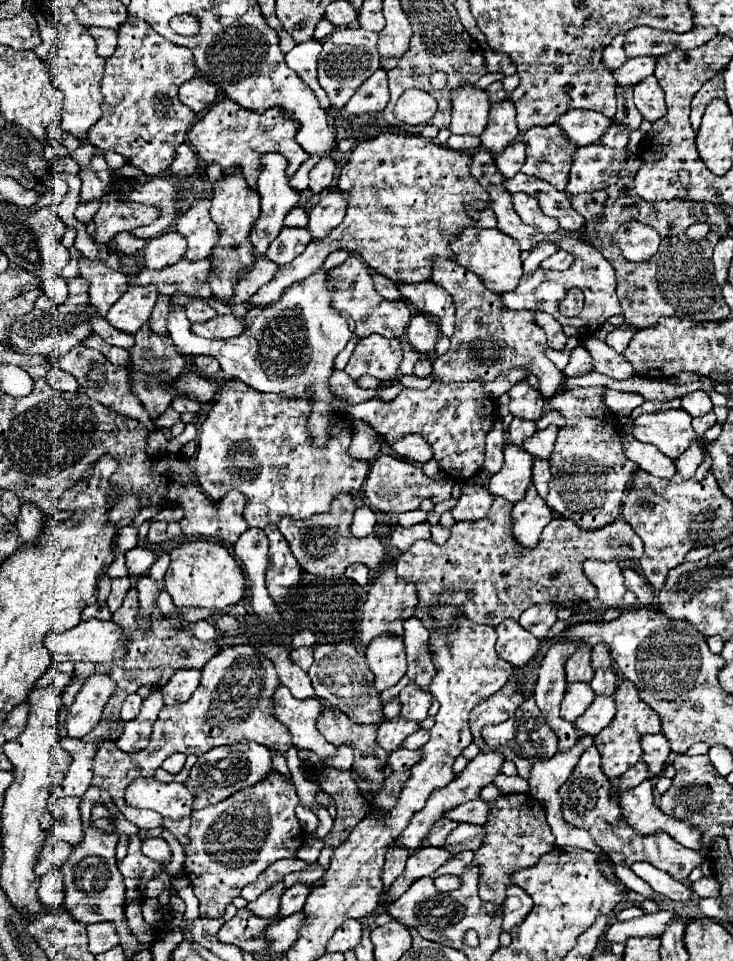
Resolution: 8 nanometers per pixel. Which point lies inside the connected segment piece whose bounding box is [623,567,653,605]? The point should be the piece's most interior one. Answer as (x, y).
(633, 581)

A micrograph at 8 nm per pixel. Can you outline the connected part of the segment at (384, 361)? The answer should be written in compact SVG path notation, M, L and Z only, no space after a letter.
M373 335L357 343L345 371L353 379L359 379L361 375L373 375L379 381L391 381L399 373L397 371L399 363L401 363L401 341Z

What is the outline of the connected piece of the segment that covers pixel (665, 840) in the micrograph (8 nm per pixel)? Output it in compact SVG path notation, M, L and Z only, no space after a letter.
M589 747L581 755L579 763L575 765L569 781L565 781L565 785L561 785L559 795L563 799L563 819L567 823L571 823L573 827L587 829L591 833L591 837L595 839L595 843L605 851L605 855L615 865L631 867L637 861L647 861L653 867L657 867L661 871L667 871L673 879L687 881L689 873L695 867L699 867L705 861L705 857L699 851L693 851L693 849L687 849L687 847L679 845L667 833L649 835L649 837L641 837L641 835L633 833L631 827L623 821L621 809L617 805L619 799L611 797L611 781L603 775L599 761L601 761L599 751L595 747Z

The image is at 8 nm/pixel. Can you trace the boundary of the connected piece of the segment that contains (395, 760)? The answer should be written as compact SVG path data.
M397 749L389 755L389 767L393 771L407 771L411 765L415 765L421 757L421 751L409 751L409 749Z

